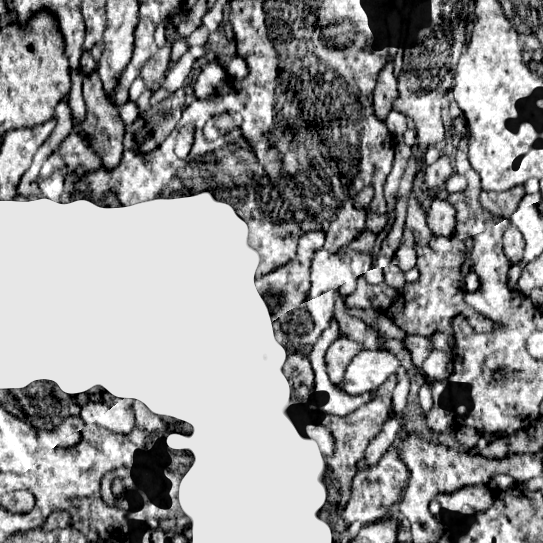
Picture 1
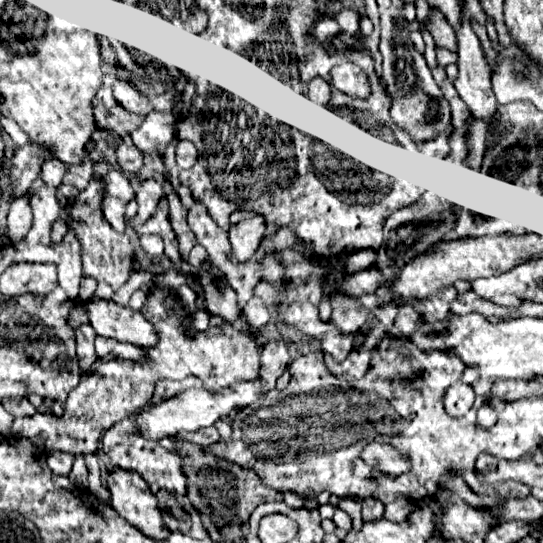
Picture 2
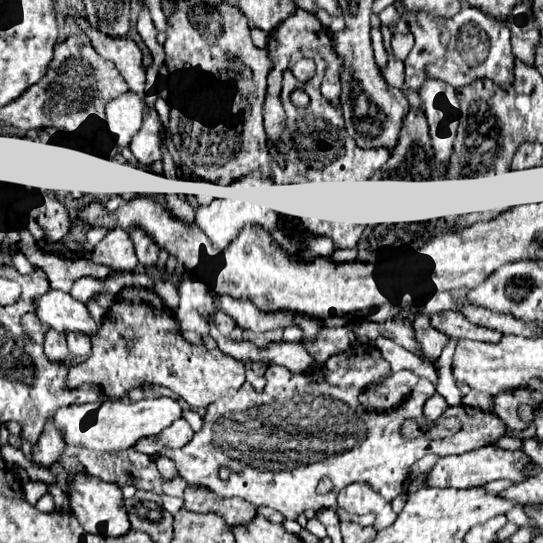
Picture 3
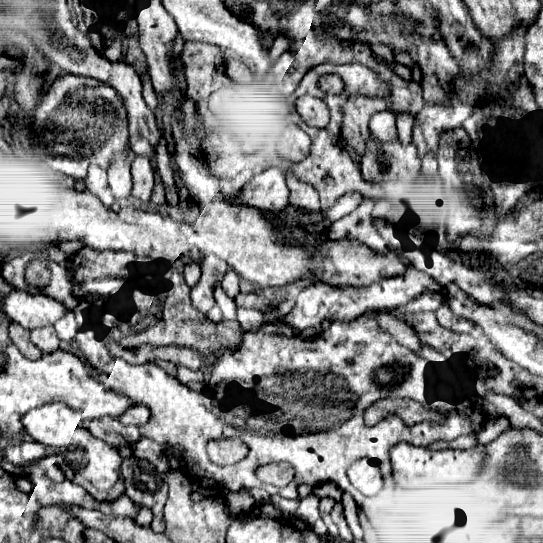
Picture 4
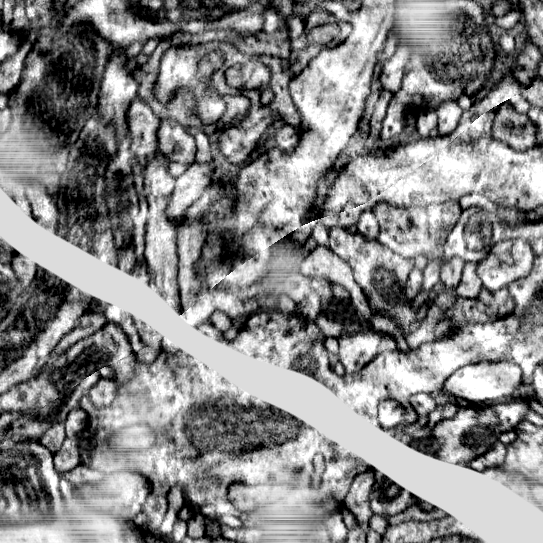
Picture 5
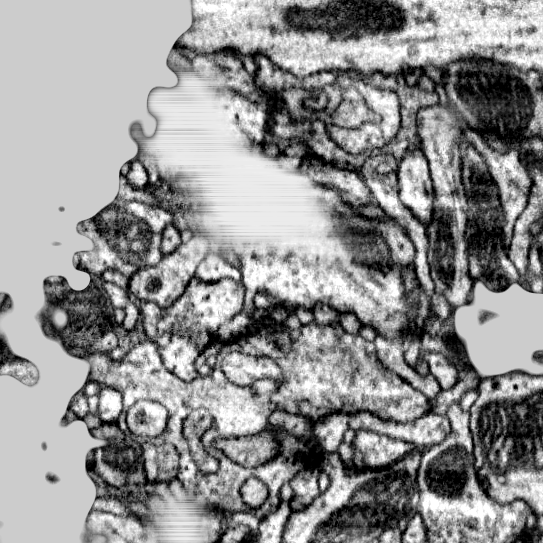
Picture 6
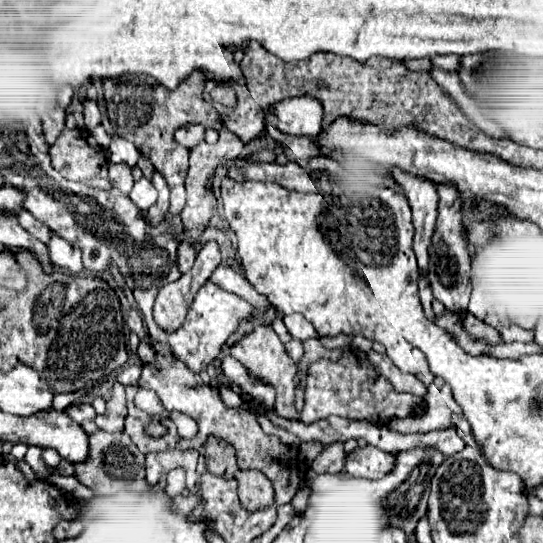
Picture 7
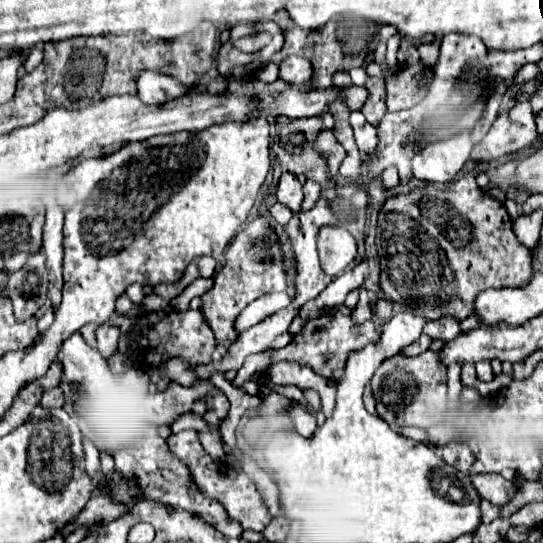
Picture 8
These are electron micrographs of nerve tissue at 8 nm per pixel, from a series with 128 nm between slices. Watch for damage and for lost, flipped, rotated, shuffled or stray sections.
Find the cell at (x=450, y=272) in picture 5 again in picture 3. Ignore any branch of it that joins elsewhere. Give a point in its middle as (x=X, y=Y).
(x=79, y=344)

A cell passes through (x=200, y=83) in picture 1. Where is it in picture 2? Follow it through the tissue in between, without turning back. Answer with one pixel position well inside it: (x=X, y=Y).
(x=347, y=19)

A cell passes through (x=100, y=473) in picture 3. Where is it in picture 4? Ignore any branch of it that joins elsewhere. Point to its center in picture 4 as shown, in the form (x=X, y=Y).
(x=109, y=431)

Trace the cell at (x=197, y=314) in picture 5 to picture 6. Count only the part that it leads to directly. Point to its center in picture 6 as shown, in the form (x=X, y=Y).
(x=350, y=322)

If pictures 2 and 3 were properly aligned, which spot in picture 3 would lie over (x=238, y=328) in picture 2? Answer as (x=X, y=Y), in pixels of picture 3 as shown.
(x=213, y=346)

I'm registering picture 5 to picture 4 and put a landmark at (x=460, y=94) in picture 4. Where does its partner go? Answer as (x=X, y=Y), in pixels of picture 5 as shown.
(x=101, y=73)

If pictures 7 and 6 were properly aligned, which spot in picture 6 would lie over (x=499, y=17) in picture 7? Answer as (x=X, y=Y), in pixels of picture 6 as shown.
(x=508, y=34)

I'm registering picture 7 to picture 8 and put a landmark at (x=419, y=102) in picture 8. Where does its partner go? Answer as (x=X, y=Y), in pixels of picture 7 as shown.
(x=73, y=171)

